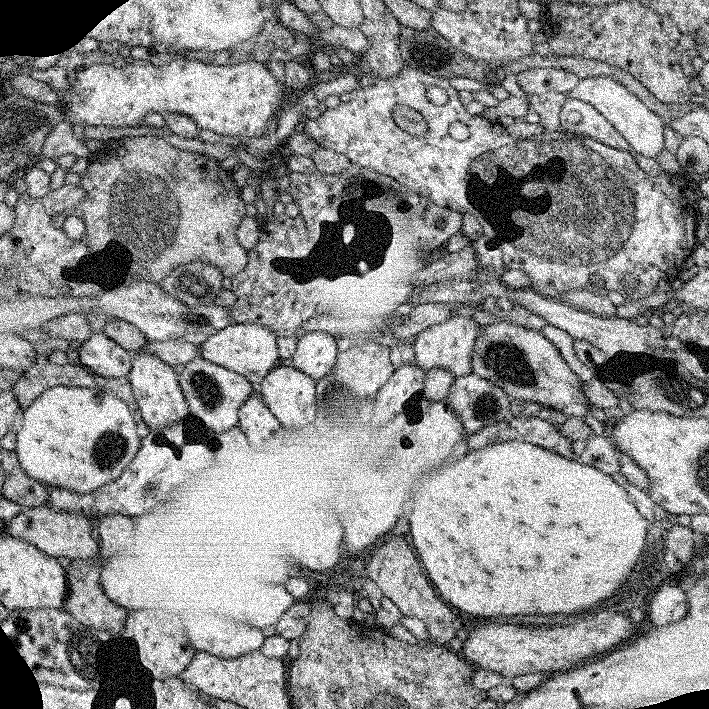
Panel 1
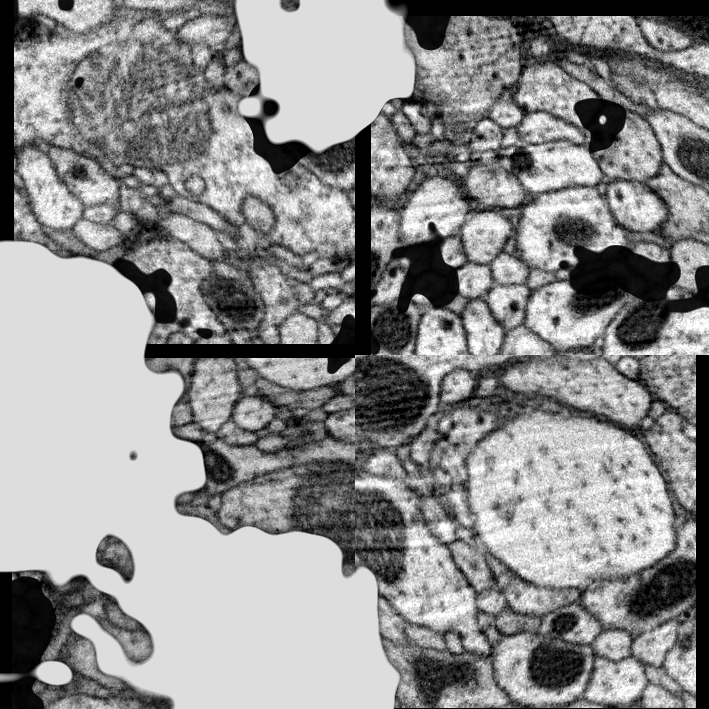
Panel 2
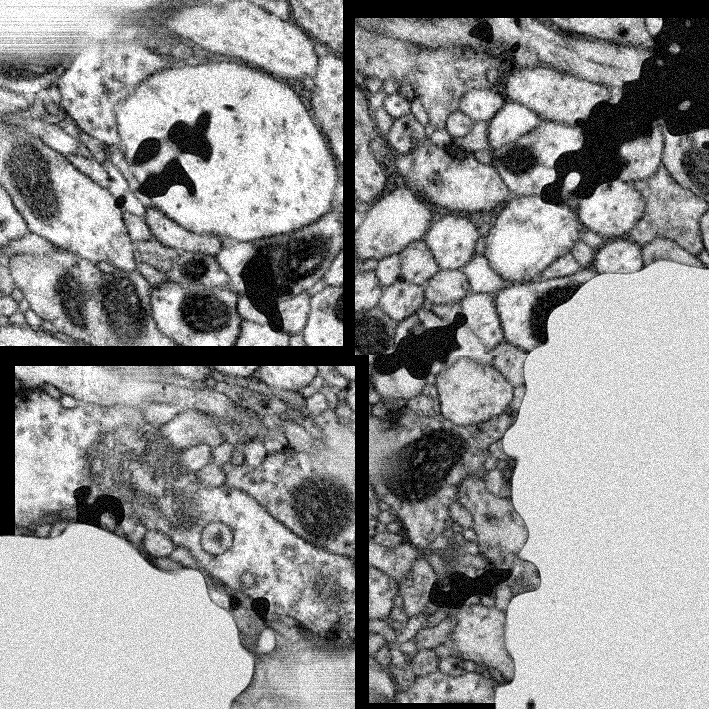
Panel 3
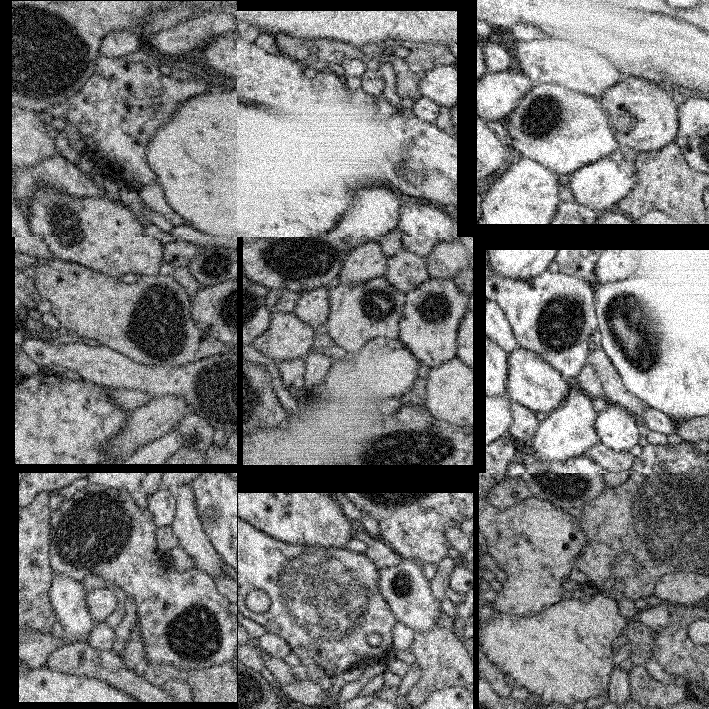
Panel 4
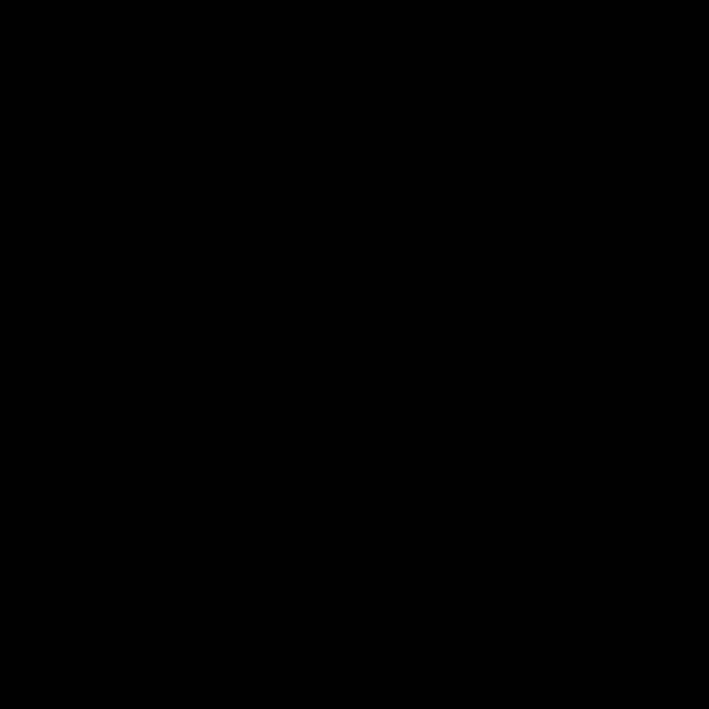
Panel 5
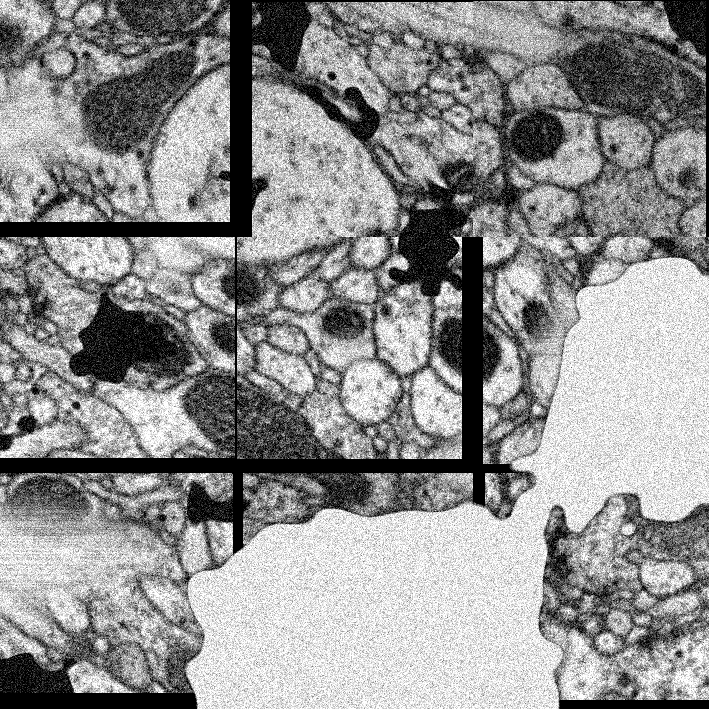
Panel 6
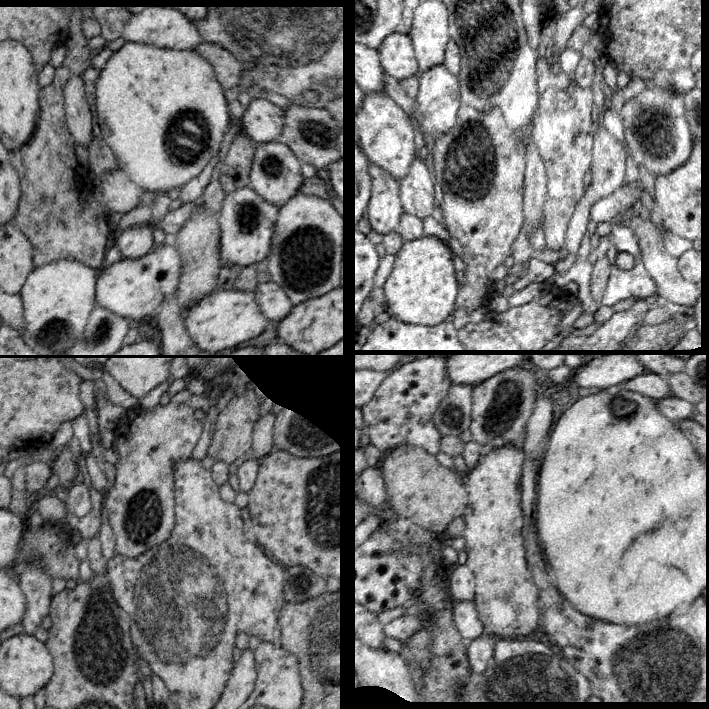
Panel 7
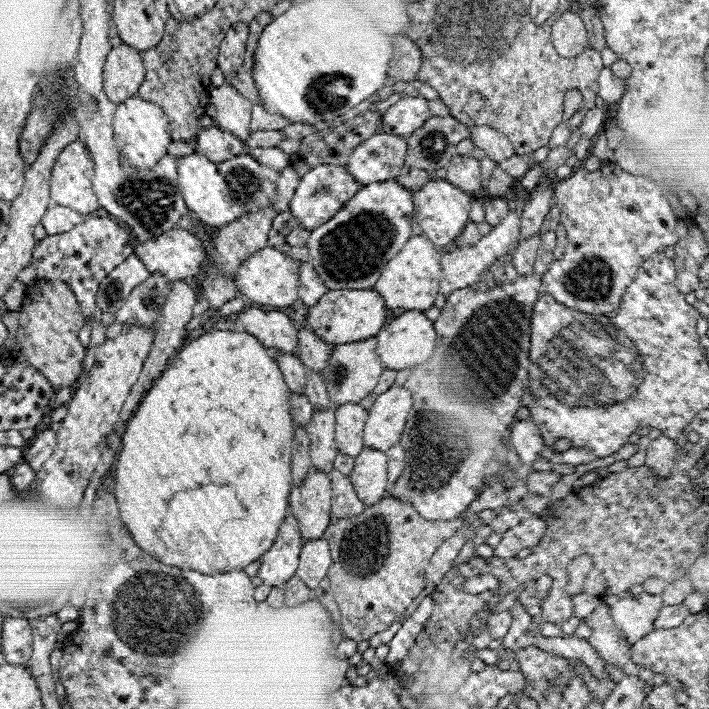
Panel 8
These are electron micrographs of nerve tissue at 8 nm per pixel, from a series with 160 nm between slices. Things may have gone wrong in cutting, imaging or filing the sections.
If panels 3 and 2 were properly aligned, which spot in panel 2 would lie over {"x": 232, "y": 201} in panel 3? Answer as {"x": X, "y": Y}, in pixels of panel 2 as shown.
{"x": 586, "y": 553}

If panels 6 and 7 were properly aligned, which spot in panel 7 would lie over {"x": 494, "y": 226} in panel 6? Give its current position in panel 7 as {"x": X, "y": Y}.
{"x": 171, "y": 315}

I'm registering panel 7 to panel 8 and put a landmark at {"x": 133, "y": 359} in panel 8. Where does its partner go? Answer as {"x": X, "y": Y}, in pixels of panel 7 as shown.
{"x": 508, "y": 457}

